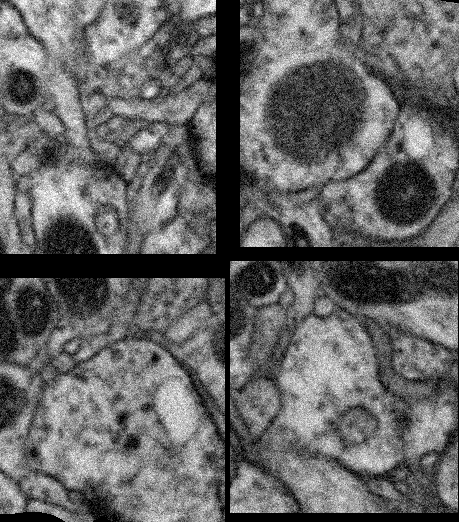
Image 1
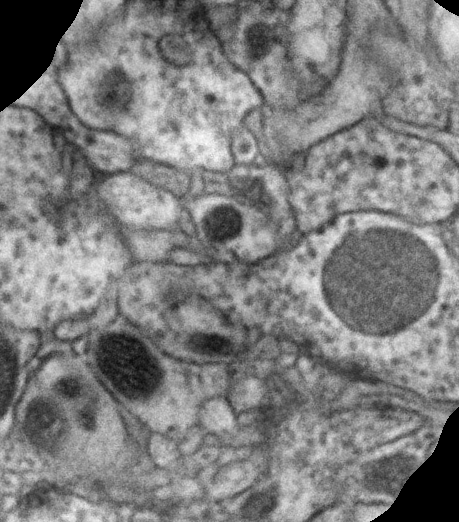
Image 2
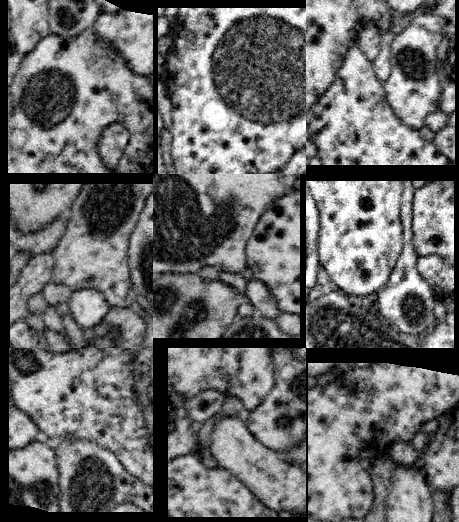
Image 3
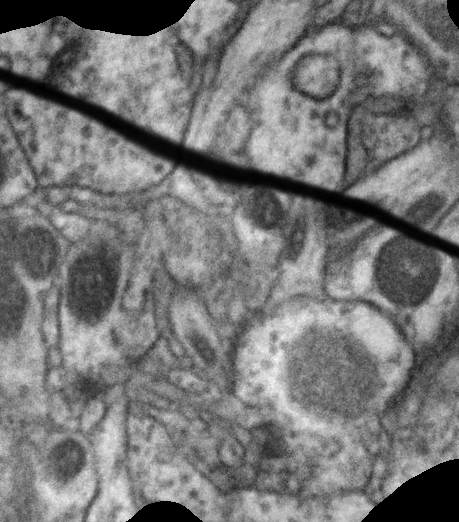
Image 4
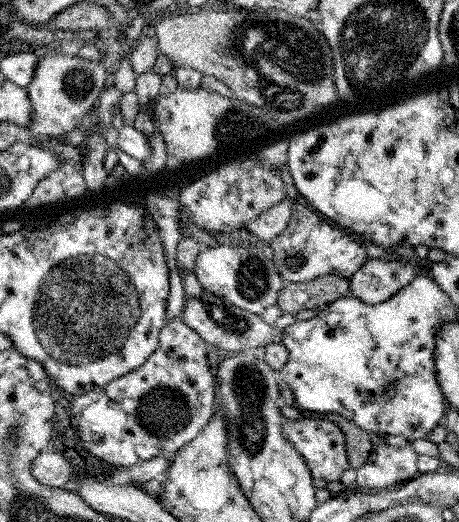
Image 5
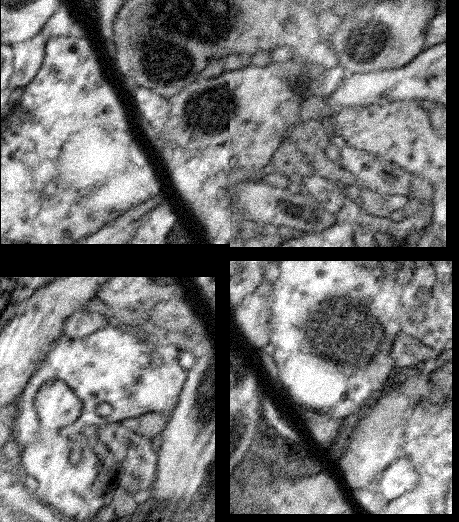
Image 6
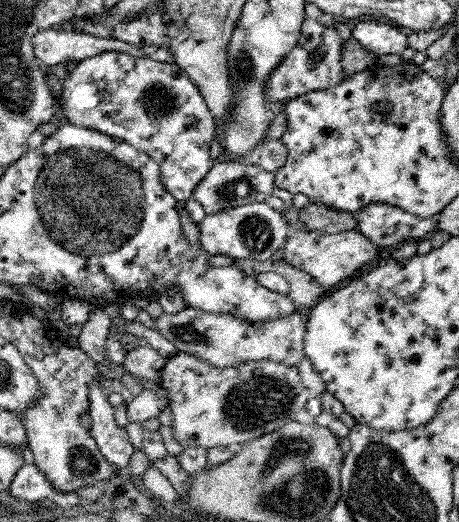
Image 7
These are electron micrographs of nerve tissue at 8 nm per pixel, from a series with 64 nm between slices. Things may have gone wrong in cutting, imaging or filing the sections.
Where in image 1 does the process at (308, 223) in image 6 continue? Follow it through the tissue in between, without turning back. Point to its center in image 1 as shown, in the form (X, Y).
(156, 203)

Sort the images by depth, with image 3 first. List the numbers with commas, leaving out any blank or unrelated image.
3, 2, 7, 5, 1, 4, 6

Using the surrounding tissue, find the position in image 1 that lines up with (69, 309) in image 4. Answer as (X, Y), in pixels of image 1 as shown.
(44, 226)

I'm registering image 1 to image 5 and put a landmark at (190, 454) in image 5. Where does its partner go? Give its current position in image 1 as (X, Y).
(445, 222)

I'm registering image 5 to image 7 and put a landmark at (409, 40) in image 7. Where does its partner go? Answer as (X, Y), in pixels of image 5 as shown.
(418, 464)

